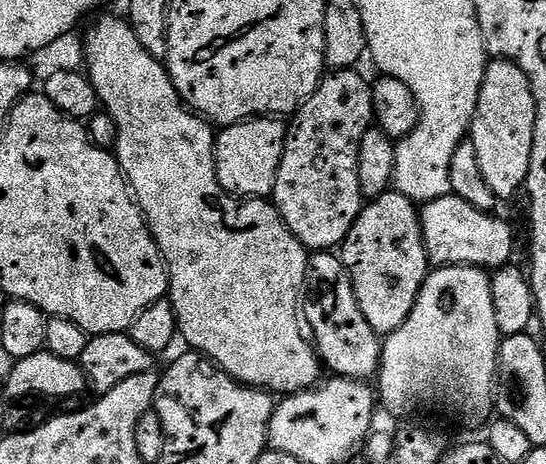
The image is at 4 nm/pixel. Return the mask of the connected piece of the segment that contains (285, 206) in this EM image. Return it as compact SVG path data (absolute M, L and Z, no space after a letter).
M357 68L327 72L319 83L318 90L293 114L294 125L292 121L288 129L286 149L280 159L272 203L278 208L278 214L284 219L292 235L300 239L307 251L337 250L348 231L352 231L352 223L356 223L362 213L364 198L360 191L358 156L360 143L375 120L371 82L366 82L358 72Z

